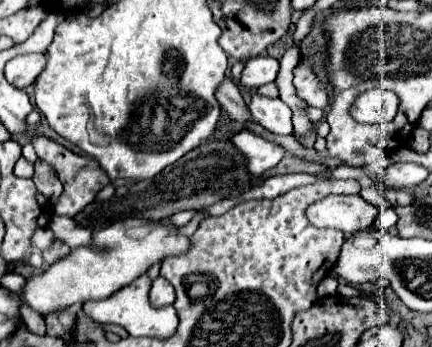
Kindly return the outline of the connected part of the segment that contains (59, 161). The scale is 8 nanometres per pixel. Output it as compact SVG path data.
M40 133L32 135L32 141L30 143L34 145L38 157L56 169L56 173L58 173L62 185L64 185L64 193L60 195L58 202L54 205L55 214L73 217L81 212L88 204L92 203L94 197L96 197L96 193L110 183L110 179L102 173L100 165L92 157L76 155L70 149L62 147L60 143L56 143L50 137L44 137Z

